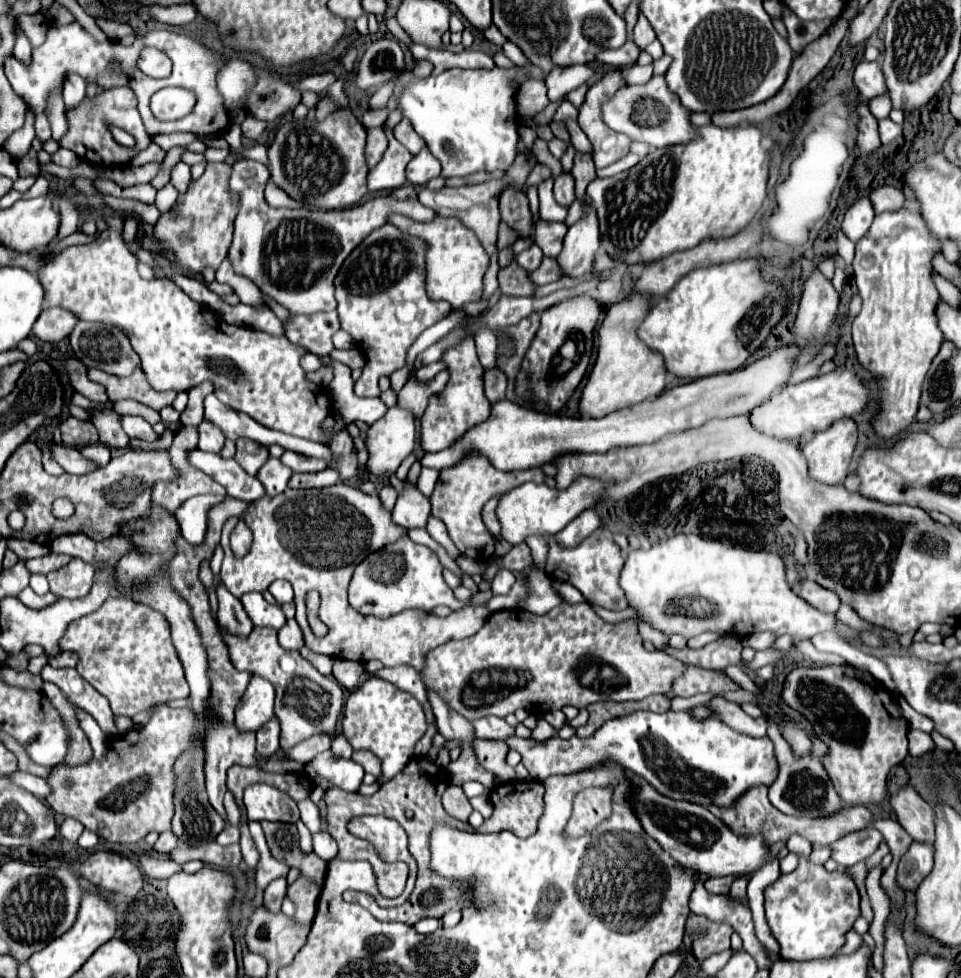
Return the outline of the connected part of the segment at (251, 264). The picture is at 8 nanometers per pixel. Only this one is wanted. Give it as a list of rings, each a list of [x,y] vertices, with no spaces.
[[[243,159],[233,165],[231,177],[229,177],[229,193],[237,193],[239,197],[239,211],[237,211],[237,233],[233,233],[233,243],[229,249],[229,257],[233,261],[235,273],[245,275],[251,279],[265,295],[273,297],[277,303],[287,307],[295,315],[309,315],[317,311],[333,311],[337,307],[333,297],[333,279],[339,271],[345,257],[375,229],[389,223],[389,217],[399,213],[413,221],[431,221],[437,213],[425,205],[417,197],[413,199],[395,199],[391,195],[387,197],[375,197],[361,205],[341,209],[341,211],[311,211],[311,209],[275,209],[269,207],[265,201],[264,190],[270,179],[269,169],[253,159]]]

